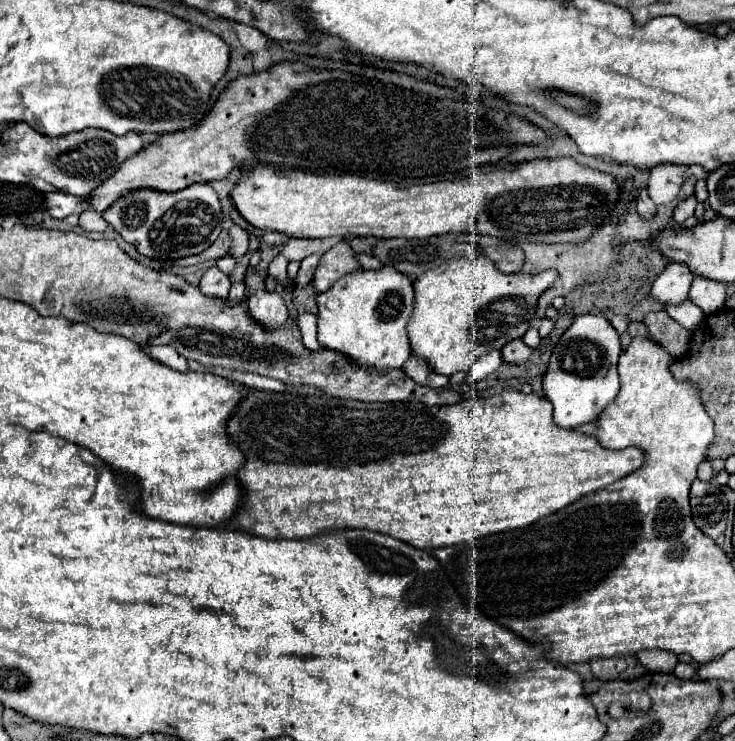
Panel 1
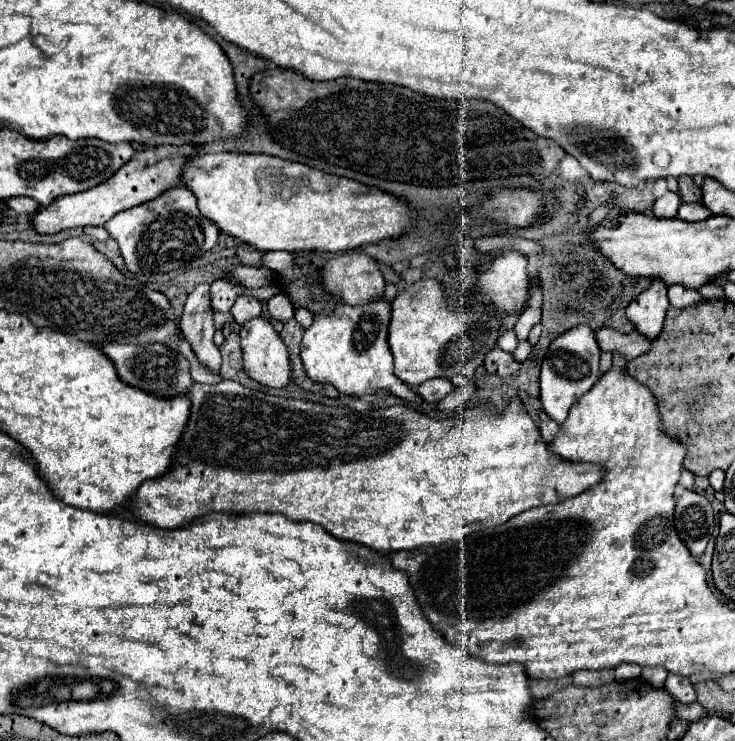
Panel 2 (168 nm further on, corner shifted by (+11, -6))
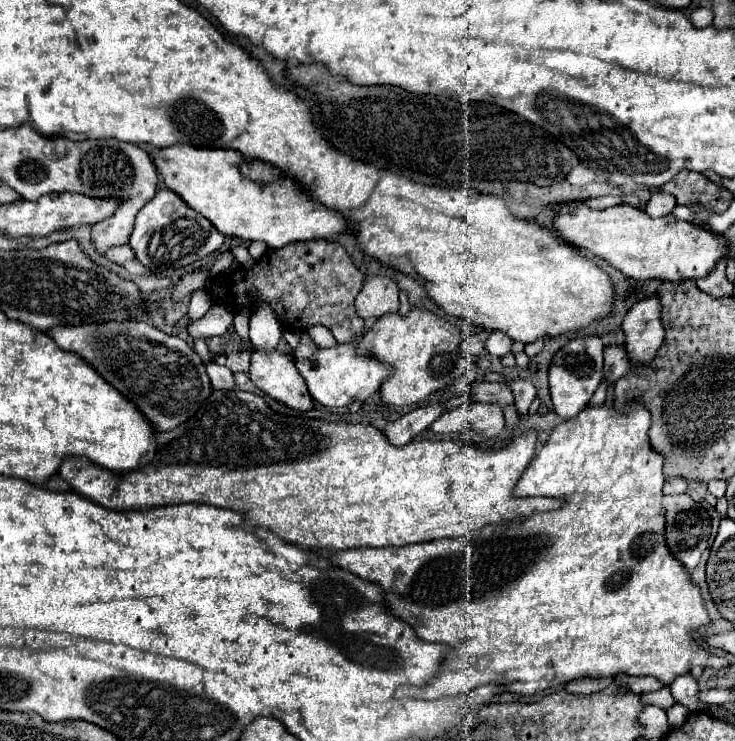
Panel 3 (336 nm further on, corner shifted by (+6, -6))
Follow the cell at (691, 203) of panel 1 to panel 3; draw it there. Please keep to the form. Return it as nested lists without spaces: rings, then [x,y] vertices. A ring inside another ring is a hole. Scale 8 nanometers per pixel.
[[[656,192],[652,194],[652,198],[646,204],[646,212],[652,218],[662,218],[672,214],[672,210],[676,208],[676,198],[672,194],[664,194],[664,192]]]

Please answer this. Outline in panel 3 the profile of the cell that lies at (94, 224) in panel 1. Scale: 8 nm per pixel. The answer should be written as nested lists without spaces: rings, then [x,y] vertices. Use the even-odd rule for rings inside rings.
[[[124,244],[124,246],[114,246],[114,248],[110,248],[110,250],[106,252],[106,258],[112,260],[112,262],[116,262],[116,264],[124,264],[126,260],[132,260],[132,258],[134,258],[134,252],[132,252],[132,248],[130,248],[128,244]]]

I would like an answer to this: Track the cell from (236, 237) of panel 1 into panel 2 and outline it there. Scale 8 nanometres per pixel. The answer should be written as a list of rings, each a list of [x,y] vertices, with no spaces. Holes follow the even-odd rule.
[[[239,296],[231,308],[231,316],[233,316],[233,322],[243,326],[249,318],[257,318],[261,316],[261,302],[253,296]]]

